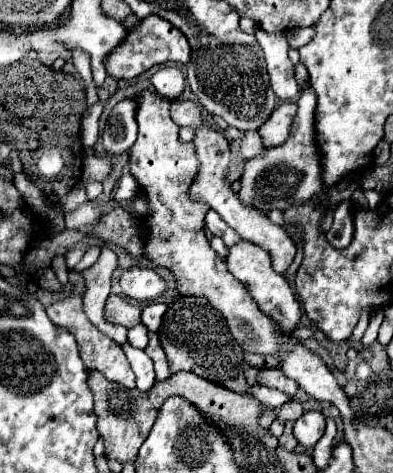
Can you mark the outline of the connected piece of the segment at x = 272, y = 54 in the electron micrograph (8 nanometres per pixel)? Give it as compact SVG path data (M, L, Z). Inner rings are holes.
M257 30L255 36L259 38L259 44L265 52L265 60L267 60L267 72L271 76L271 88L273 92L281 98L281 100L295 100L301 92L301 88L295 82L295 72L293 72L293 64L287 56L289 44L285 38L285 32L277 32L277 34L267 34L263 30Z

